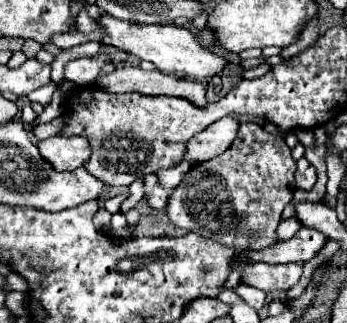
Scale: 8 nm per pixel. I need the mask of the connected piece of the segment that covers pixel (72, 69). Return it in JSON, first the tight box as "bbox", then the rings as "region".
{"bbox":[64,52,110,84],"region":[[[100,52],[100,54],[92,56],[92,58],[80,58],[80,60],[68,62],[66,70],[64,70],[64,76],[70,82],[86,84],[86,82],[92,82],[106,64],[110,64],[110,54]]]}

